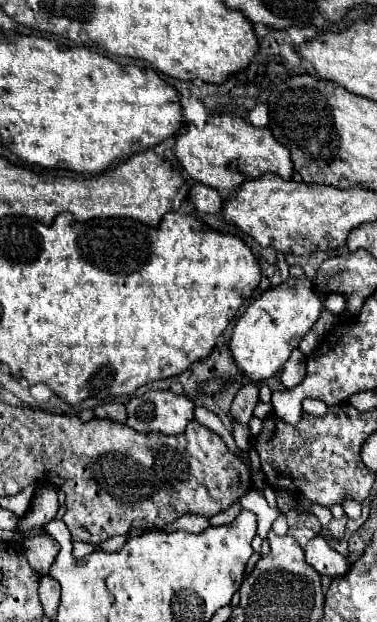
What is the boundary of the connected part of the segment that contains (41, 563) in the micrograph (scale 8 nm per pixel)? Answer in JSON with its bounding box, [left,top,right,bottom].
[23,535,59,575]

